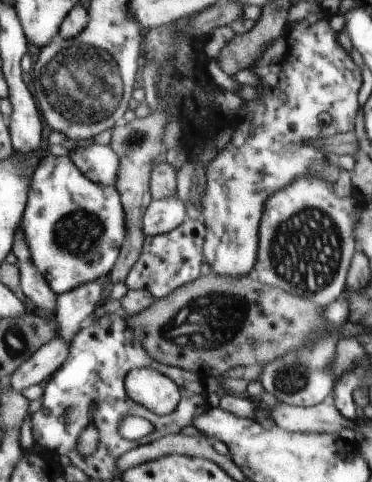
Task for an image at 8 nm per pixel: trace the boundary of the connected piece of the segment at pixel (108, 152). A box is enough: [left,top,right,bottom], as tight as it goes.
[68,144,121,186]

